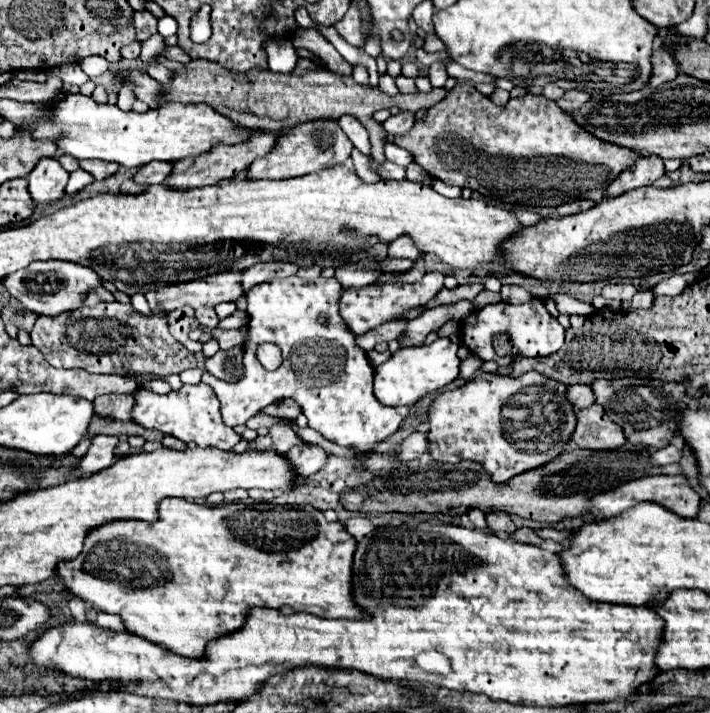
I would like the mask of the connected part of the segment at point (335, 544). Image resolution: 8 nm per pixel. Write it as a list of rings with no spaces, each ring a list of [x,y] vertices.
[[[166,498],[158,504],[158,520],[152,524],[144,524],[144,520],[112,520],[112,522],[102,524],[100,528],[92,528],[92,532],[86,534],[82,552],[74,560],[60,562],[56,568],[56,574],[58,574],[58,580],[64,584],[64,588],[70,594],[76,594],[78,598],[92,604],[100,612],[120,616],[128,632],[138,634],[146,640],[152,640],[154,644],[160,644],[180,656],[202,656],[208,640],[230,634],[244,624],[248,606],[280,608],[282,604],[290,604],[298,612],[308,612],[308,614],[314,614],[320,618],[356,618],[356,616],[360,616],[360,612],[356,612],[356,604],[352,604],[352,596],[348,596],[348,588],[352,586],[350,576],[352,576],[352,552],[354,550],[356,550],[356,540],[344,530],[344,526],[340,522],[326,522],[322,512],[308,504],[300,506],[300,508],[258,510],[258,508],[240,504],[240,502],[222,504],[222,506],[202,506],[202,504],[180,500],[180,498]]]

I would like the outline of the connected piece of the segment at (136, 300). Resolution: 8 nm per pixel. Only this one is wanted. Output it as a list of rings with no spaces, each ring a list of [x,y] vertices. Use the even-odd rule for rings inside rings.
[[[136,293],[131,297],[131,305],[136,312],[140,312],[145,316],[149,316],[152,313],[147,300],[141,293]]]

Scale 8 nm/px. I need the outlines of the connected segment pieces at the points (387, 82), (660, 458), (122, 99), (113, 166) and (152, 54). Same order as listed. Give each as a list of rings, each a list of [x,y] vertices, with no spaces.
[[[387,73],[380,76],[378,86],[380,91],[390,96],[394,96],[399,92],[397,86],[395,85],[394,79]]]
[[[670,444],[670,446],[662,448],[662,450],[652,452],[652,462],[658,464],[658,466],[672,464],[672,462],[678,462],[678,460],[680,460],[680,450],[674,444]]]
[[[132,82],[130,84],[124,84],[120,94],[118,94],[118,108],[124,108],[124,110],[130,110],[132,104],[136,100],[136,94],[134,94],[134,88],[132,88]]]
[[[80,160],[80,168],[90,172],[96,180],[106,180],[118,172],[120,164],[116,162],[102,162],[102,160]]]
[[[160,34],[156,36],[150,36],[144,46],[142,46],[142,54],[140,54],[140,60],[142,64],[150,64],[150,62],[156,62],[160,58],[160,54],[164,52],[166,44],[164,44],[164,38]]]

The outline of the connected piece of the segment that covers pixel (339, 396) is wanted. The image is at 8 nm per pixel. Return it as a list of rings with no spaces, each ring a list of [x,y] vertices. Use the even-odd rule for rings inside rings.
[[[298,276],[284,280],[274,278],[246,292],[250,340],[244,344],[244,376],[236,384],[228,384],[207,371],[202,375],[202,382],[208,384],[220,400],[224,424],[246,424],[268,404],[292,398],[300,404],[308,426],[340,446],[372,448],[400,428],[402,416],[396,408],[384,408],[372,396],[374,368],[366,352],[356,344],[356,334],[338,312],[340,296],[342,286],[336,278],[310,284]],[[262,342],[278,344],[282,350],[282,364],[274,372],[268,372],[256,358],[256,348]]]

